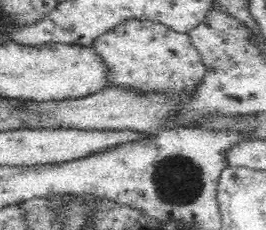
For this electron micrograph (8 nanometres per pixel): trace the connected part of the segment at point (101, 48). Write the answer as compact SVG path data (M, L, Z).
M128 18L100 34L92 46L107 66L107 86L136 96L166 97L168 101L193 97L209 72L190 33L173 30L161 22Z

